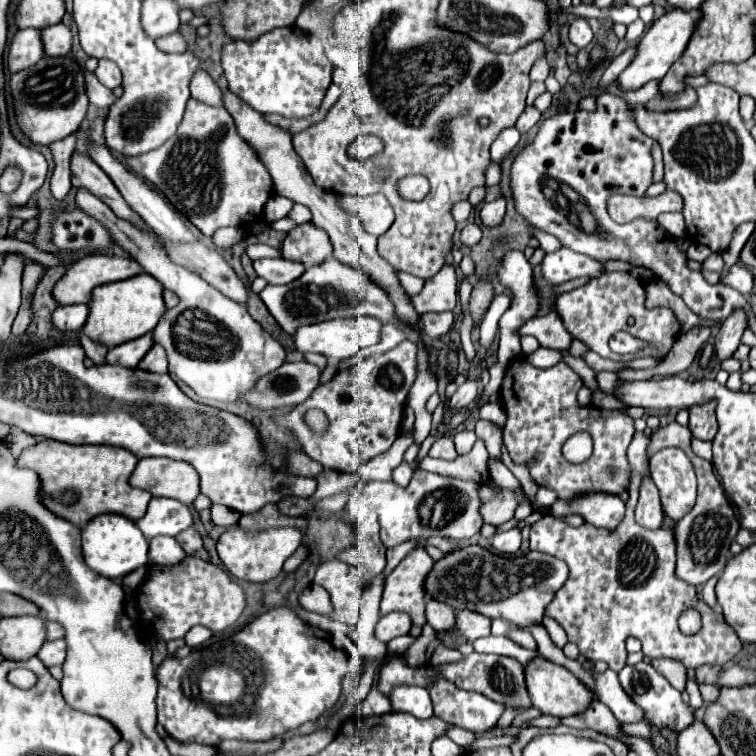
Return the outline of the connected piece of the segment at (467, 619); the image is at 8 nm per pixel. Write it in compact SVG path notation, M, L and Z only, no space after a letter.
M461 610L456 613L456 627L470 642L474 642L476 638L490 636L490 618L476 612Z

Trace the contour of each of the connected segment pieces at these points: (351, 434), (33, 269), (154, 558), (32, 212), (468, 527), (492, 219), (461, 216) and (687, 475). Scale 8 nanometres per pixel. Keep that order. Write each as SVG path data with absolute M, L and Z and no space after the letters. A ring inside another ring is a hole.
M404 340L384 354L370 356L370 358L358 362L350 370L336 372L334 378L330 382L318 386L308 400L298 404L290 414L284 414L282 418L278 418L278 424L282 428L292 430L296 434L296 438L300 440L300 444L304 446L304 452L310 458L314 458L316 462L324 464L326 468L340 470L340 472L358 472L358 468L364 462L368 462L370 458L386 452L392 446L392 442L398 438L400 420L402 420L402 414L404 414L404 400L408 396L408 390L410 390L414 378L416 378L416 344L410 342L410 340ZM310 408L322 410L328 418L328 428L322 434L312 432L312 428L306 426L306 422L304 422L304 414Z
M28 264L24 268L24 282L22 282L22 296L24 298L36 288L36 284L40 280L40 272L42 272L42 268L36 266L36 264Z
M158 536L150 540L150 564L178 564L184 558L184 550L170 536Z
M12 206L12 208L10 208L10 216L28 220L28 218L38 216L38 210L36 210L36 208L30 208L30 206Z
M416 470L408 486L398 486L396 482L371 481L368 483L370 507L378 510L380 518L380 540L386 548L402 544L406 540L442 536L452 540L474 538L484 520L480 516L480 496L478 482L466 482L452 476L442 476L436 472Z
M498 198L496 202L490 202L490 204L482 204L480 208L480 218L482 218L482 224L484 226L500 226L502 218L504 218L504 198Z
M468 200L460 201L452 207L452 216L457 223L467 221L470 217L470 212L472 212L472 206L468 204Z
M668 447L650 458L650 474L660 490L662 510L680 520L696 502L696 474L690 458L681 449Z

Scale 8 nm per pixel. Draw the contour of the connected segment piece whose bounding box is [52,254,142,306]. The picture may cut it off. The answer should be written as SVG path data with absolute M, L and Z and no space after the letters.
M88 254L66 268L64 276L52 288L52 298L60 306L88 304L90 292L96 286L126 280L138 272L142 270L134 260L120 256Z

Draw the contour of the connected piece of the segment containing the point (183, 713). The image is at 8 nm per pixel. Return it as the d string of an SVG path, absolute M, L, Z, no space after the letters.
M280 606L280 608L272 608L260 616L256 616L248 626L244 626L240 632L236 632L232 638L230 638L230 646L226 644L220 644L218 650L210 650L210 648L196 648L192 650L186 658L178 660L178 658L170 658L166 656L160 666L156 668L156 676L158 676L158 698L156 698L156 704L158 704L158 722L164 726L164 730L180 740L180 742L198 742L198 744L208 744L208 746L214 746L218 744L220 740L246 740L246 742L258 742L258 740L270 740L270 738L276 738L276 736L284 736L286 732L292 732L292 730L298 730L302 724L306 722L316 722L326 710L330 710L336 700L340 698L340 684L342 684L342 678L348 670L348 652L342 648L342 646L334 646L332 644L332 634L330 632L324 632L316 626L310 626L306 622L302 622L290 608L286 606Z

